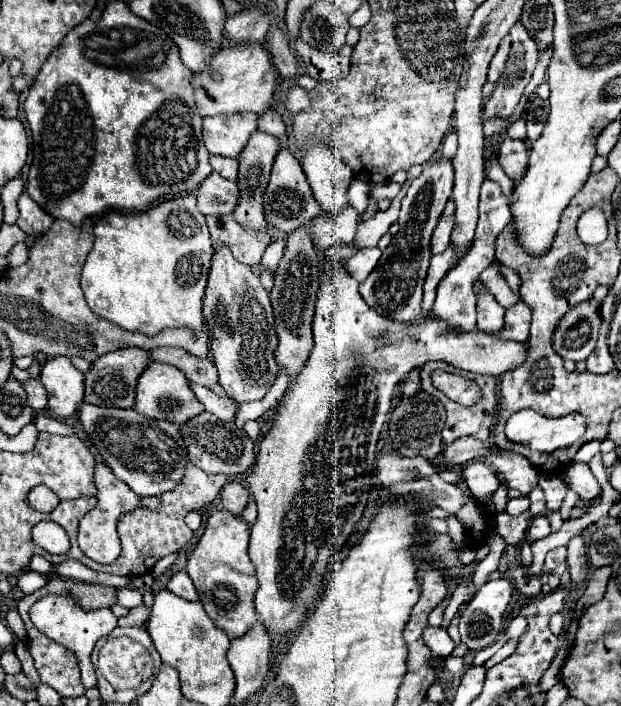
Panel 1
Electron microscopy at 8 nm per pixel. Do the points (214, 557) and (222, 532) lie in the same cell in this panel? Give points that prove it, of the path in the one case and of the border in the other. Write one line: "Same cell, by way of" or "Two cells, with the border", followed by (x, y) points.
Same cell, by way of (214, 545)

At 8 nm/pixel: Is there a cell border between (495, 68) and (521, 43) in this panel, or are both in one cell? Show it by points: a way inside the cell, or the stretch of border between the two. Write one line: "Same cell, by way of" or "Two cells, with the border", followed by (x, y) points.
Two cells, with the border (495, 84), (498, 82), (500, 75), (503, 73), (509, 55), (509, 50), (511, 47), (510, 36)

